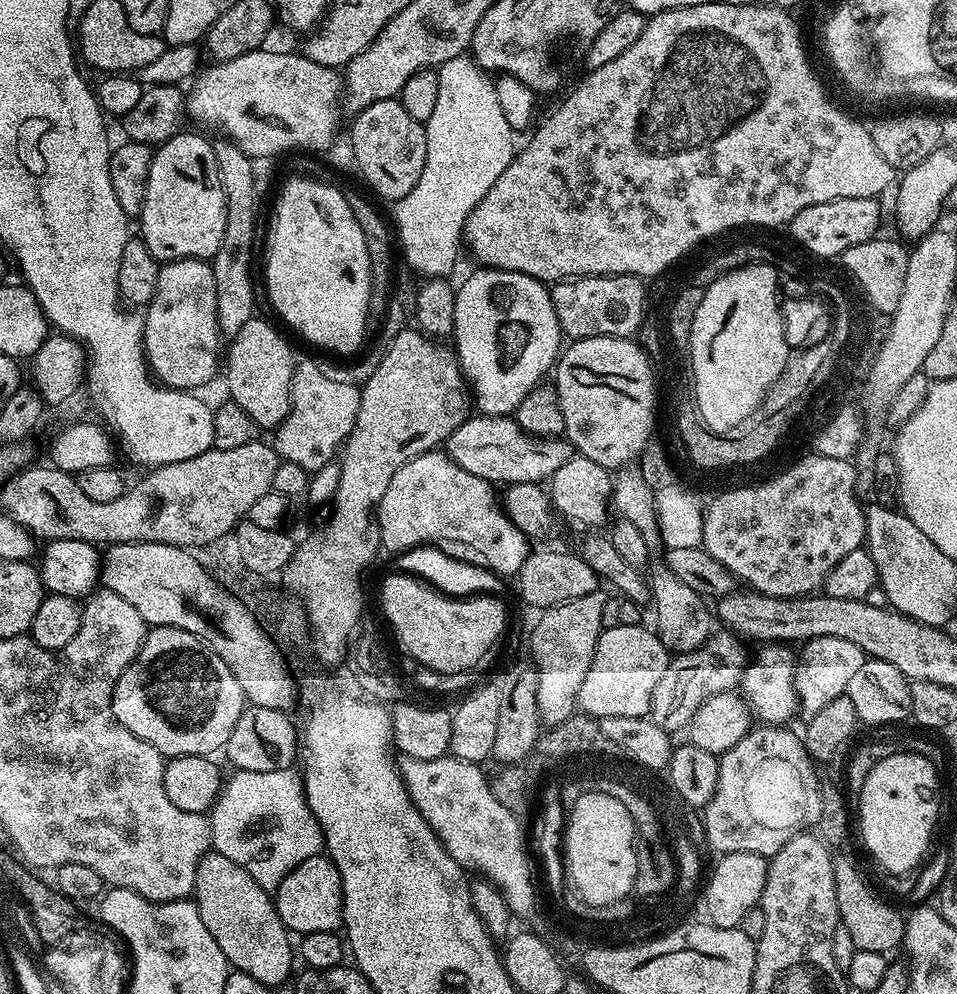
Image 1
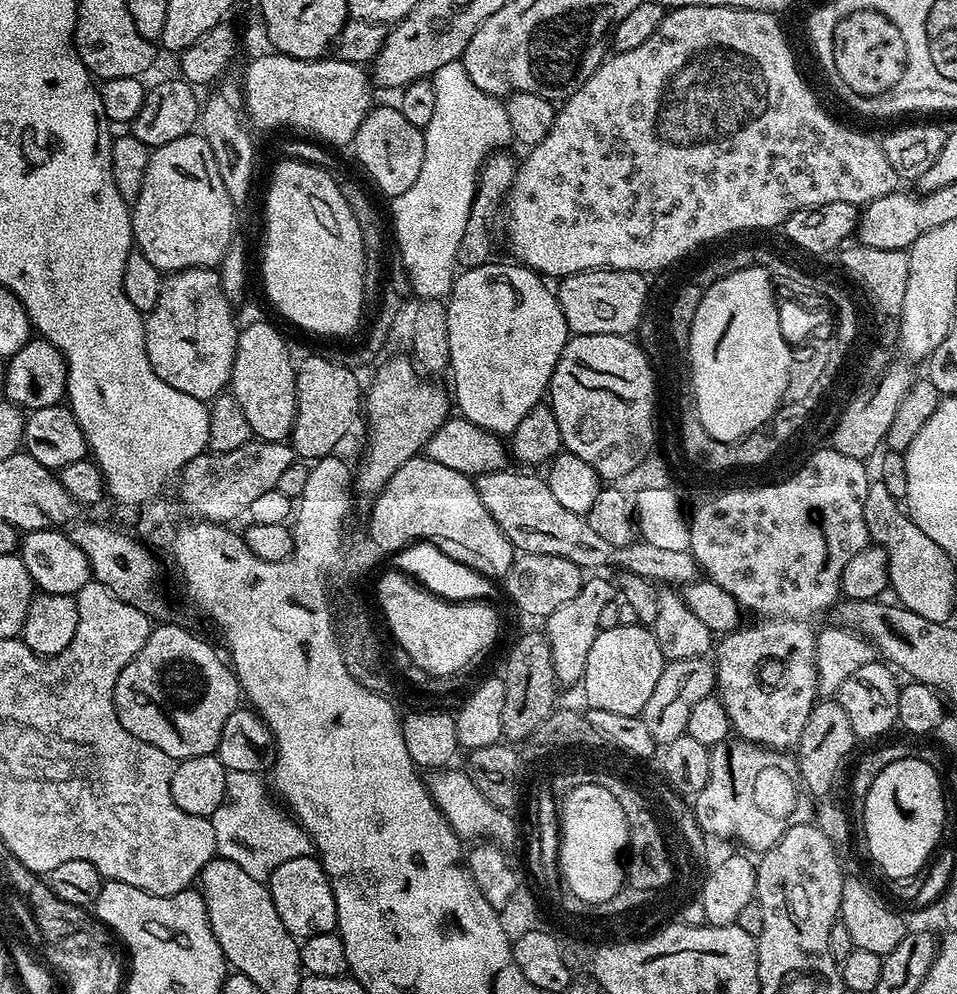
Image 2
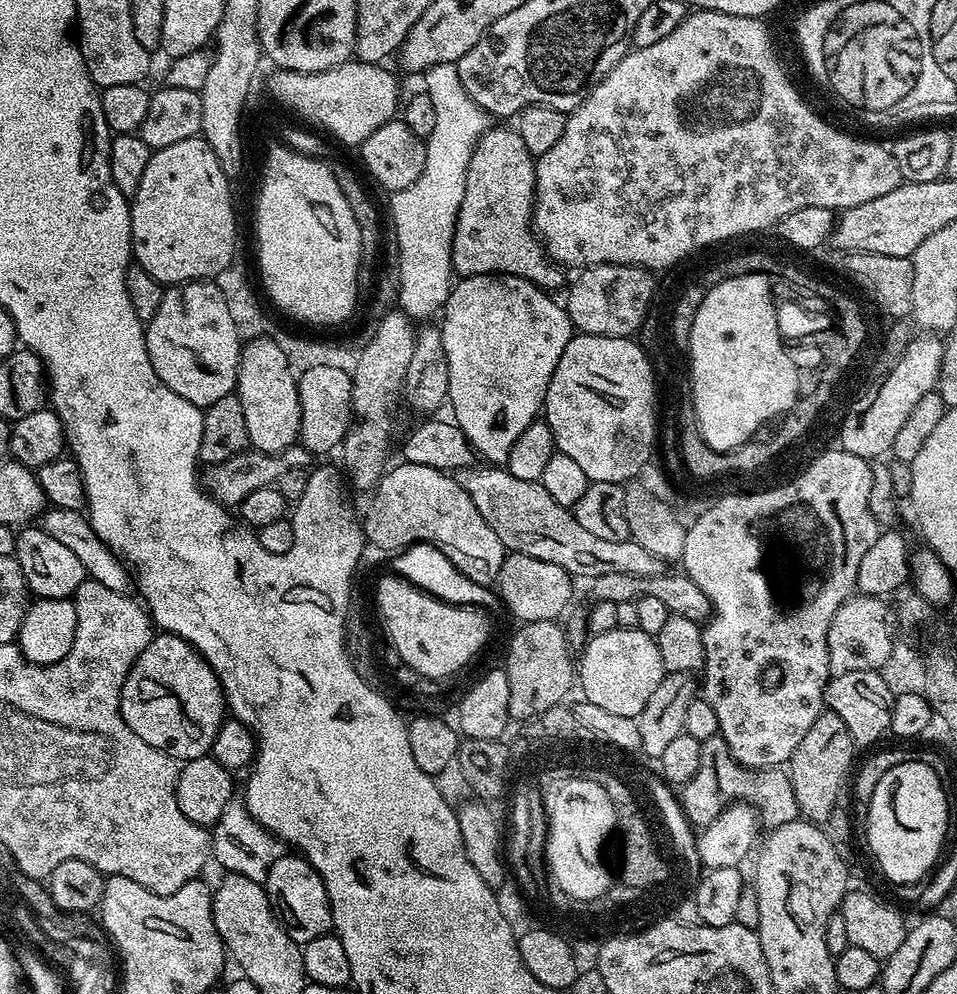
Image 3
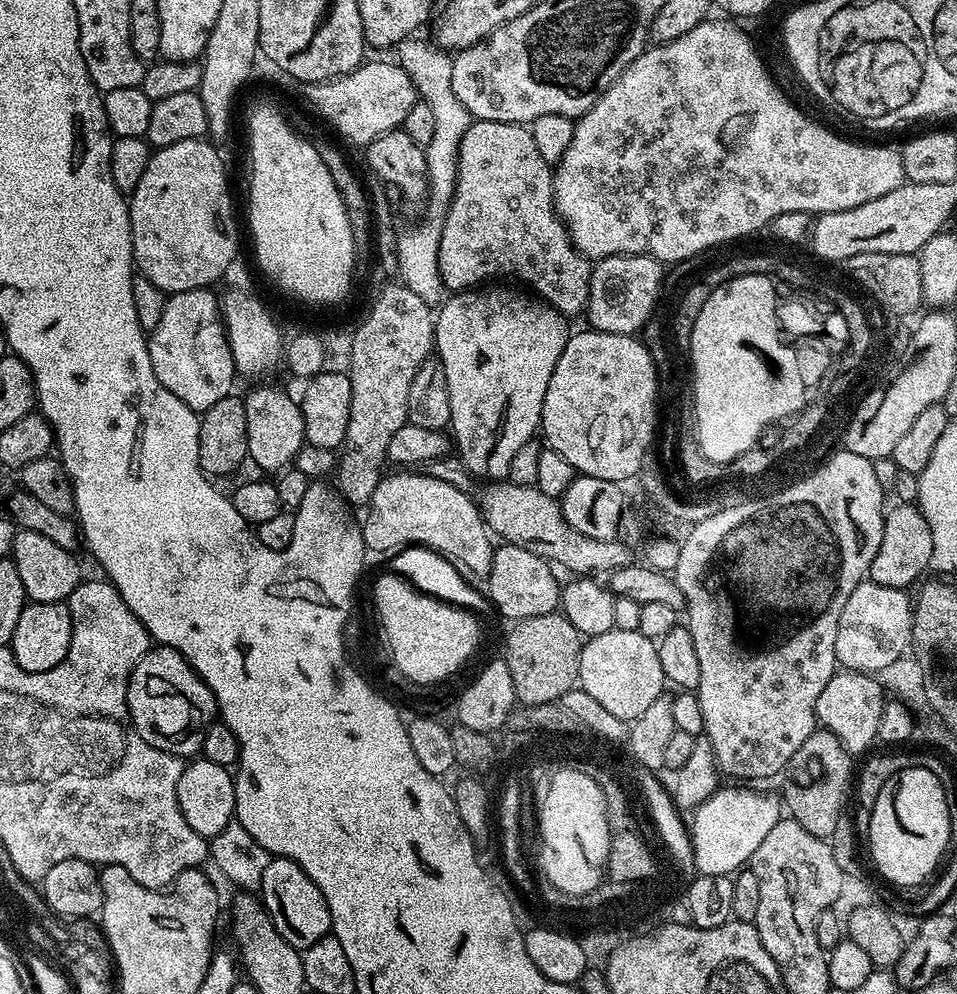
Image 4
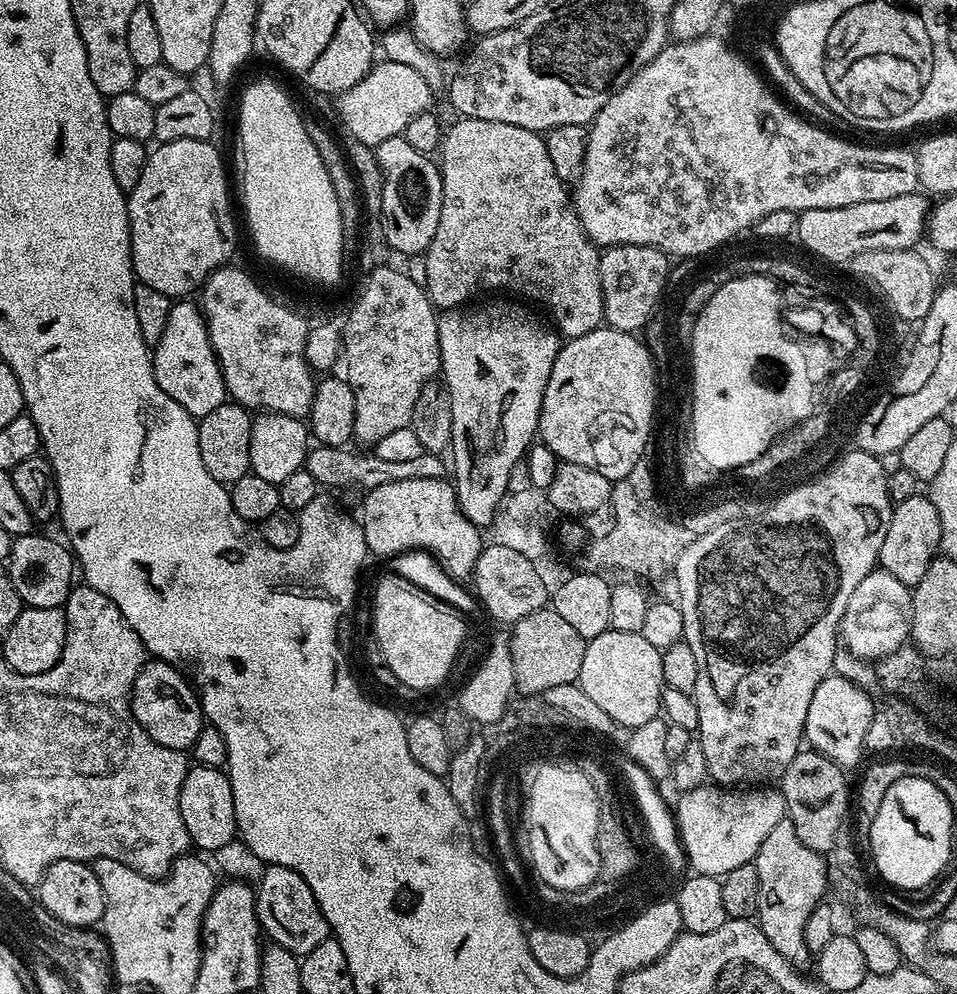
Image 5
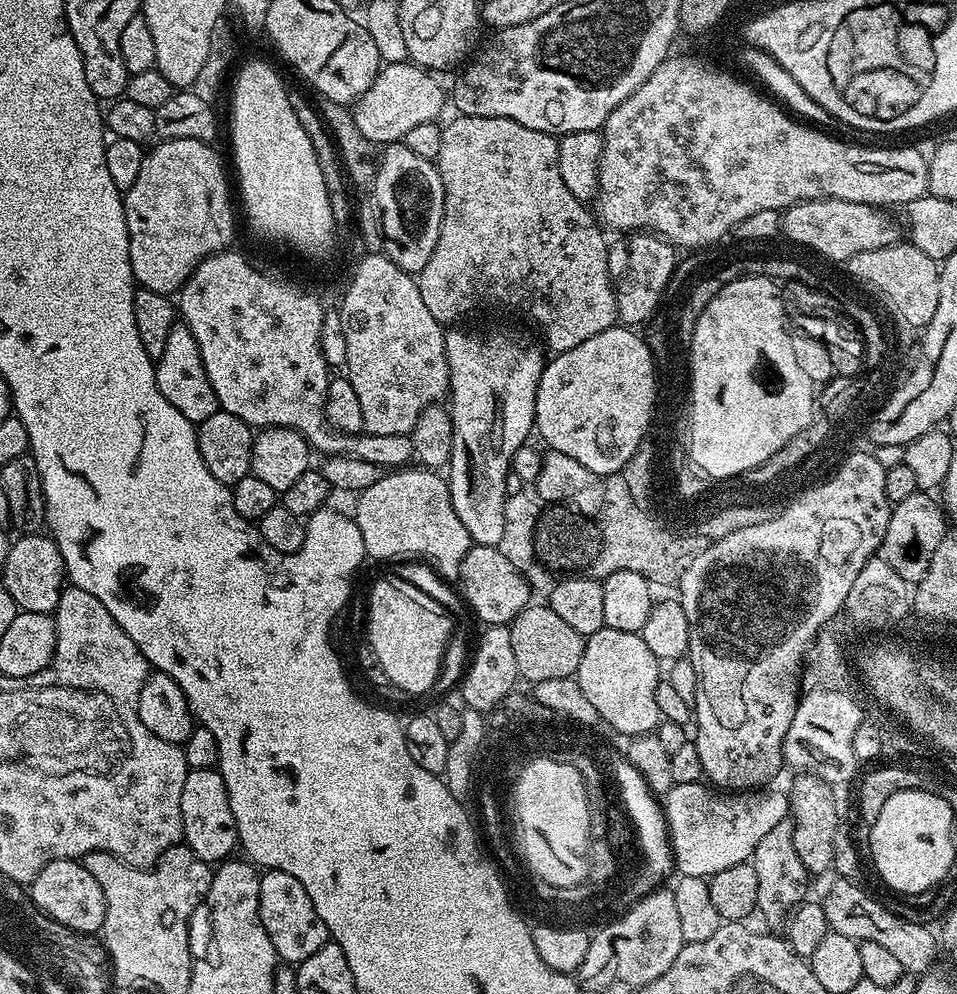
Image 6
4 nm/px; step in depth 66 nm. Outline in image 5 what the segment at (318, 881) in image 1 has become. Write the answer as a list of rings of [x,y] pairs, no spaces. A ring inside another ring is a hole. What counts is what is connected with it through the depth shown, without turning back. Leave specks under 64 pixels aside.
[[[269,864],[263,869],[254,888],[256,894],[256,918],[265,937],[271,943],[284,947],[296,957],[302,958],[318,942],[329,939],[330,929],[318,902],[314,898],[314,890],[306,886],[306,878],[286,866]]]

